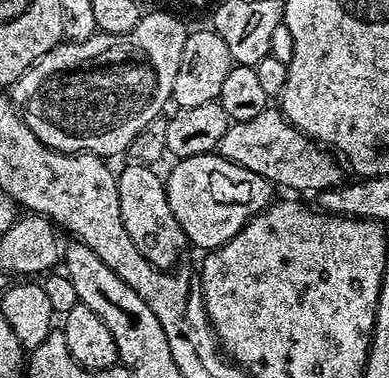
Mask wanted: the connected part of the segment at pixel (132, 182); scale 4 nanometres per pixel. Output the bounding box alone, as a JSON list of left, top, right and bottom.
[117,161,188,272]

